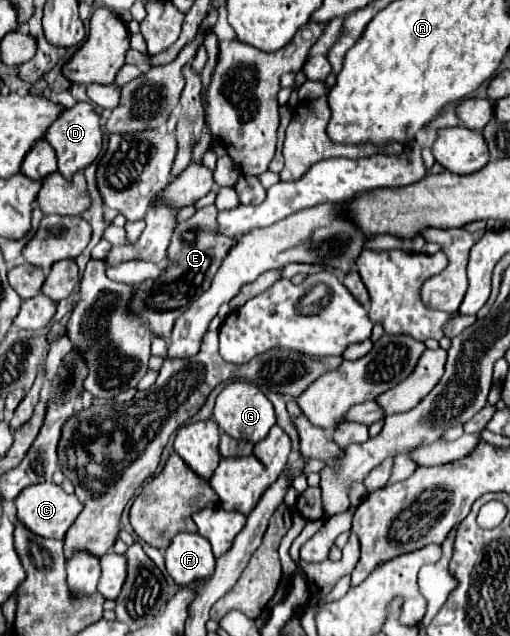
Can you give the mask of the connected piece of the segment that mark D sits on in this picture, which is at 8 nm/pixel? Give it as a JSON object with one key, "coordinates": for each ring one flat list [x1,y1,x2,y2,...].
{"coordinates":[[79,102,73,108,67,108,59,120,55,122,55,126,51,126,47,130,45,140,51,144,51,148,57,154,57,164,59,164,59,172,71,180,75,172,85,170,101,152,101,144,103,144,103,130,101,130,101,122,99,122,99,114,93,110,91,104,87,102]]}

